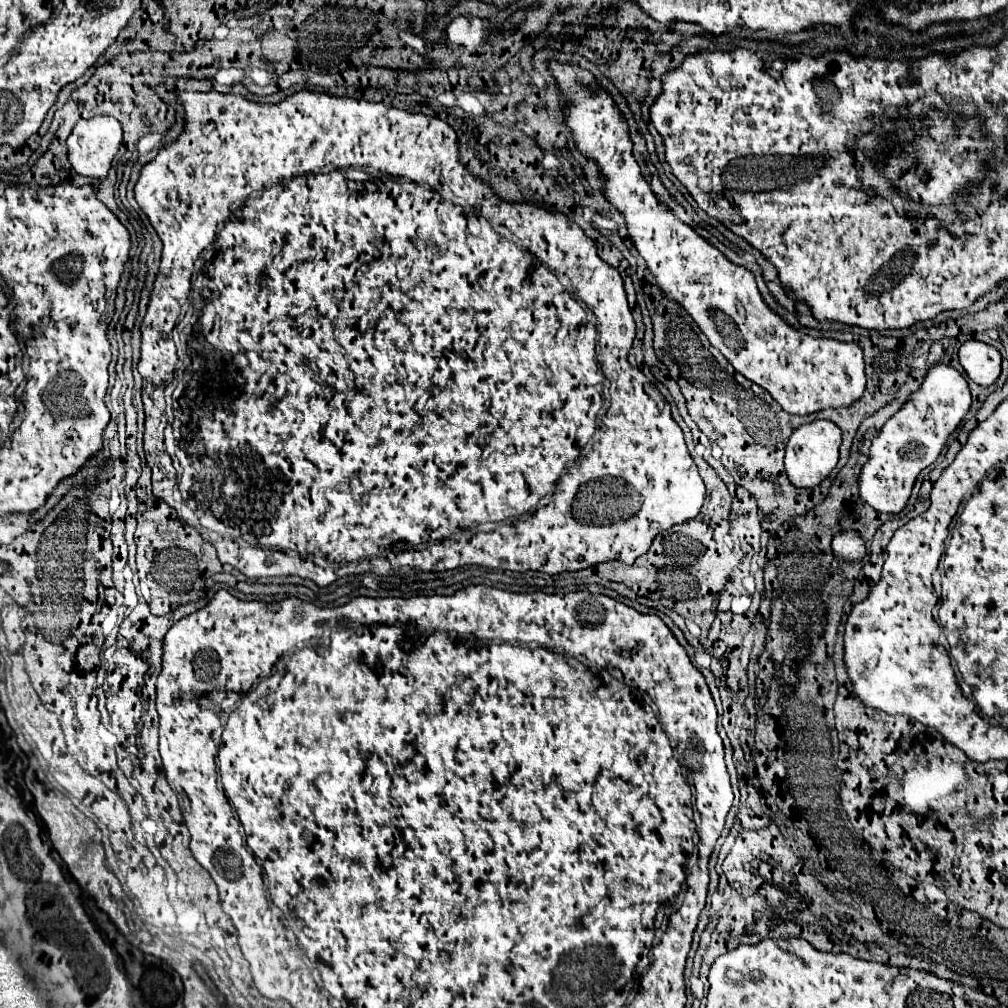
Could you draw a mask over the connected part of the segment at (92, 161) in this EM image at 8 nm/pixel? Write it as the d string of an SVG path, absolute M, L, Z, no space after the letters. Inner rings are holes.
M95 116L89 120L79 120L67 138L67 160L77 174L101 180L107 176L111 168L111 160L119 150L121 138L123 138L121 126L111 116Z

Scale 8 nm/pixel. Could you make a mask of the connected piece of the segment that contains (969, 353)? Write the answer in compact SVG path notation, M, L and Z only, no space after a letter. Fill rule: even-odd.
M967 340L959 348L959 364L963 366L965 374L979 386L991 386L1001 374L999 350L977 340Z

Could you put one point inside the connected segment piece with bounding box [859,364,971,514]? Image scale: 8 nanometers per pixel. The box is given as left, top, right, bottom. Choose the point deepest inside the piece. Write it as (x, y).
(912, 439)

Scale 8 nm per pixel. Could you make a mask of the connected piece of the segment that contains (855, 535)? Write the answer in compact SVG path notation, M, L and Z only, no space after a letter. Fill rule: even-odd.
M857 531L839 532L832 540L832 550L836 558L857 562L866 555L865 543Z

